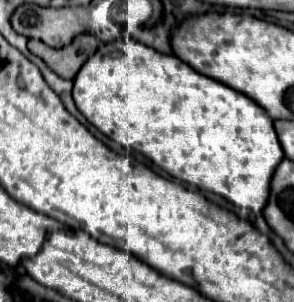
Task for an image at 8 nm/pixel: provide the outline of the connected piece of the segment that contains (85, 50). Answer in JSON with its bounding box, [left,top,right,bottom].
[29,34,97,80]

